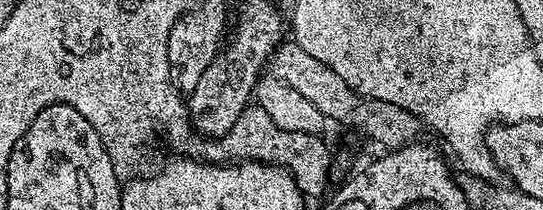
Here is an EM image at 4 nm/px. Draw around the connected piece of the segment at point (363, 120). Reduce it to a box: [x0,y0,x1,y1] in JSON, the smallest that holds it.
[269,43,421,150]

